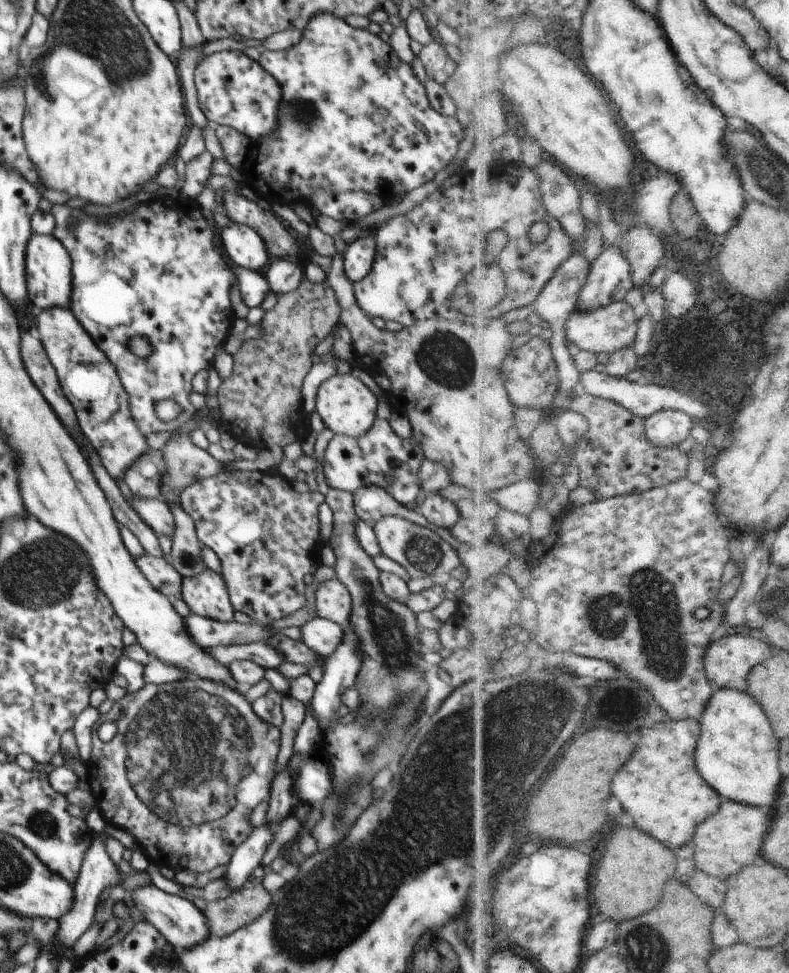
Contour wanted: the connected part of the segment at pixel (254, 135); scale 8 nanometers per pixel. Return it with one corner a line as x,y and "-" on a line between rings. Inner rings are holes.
230,44
223,51
206,56
196,65
194,82
200,110
215,126
235,128
253,142
276,130
282,88
258,61
244,54
239,46

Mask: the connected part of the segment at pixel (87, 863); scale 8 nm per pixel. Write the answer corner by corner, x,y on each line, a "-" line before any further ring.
101,834
96,836
86,854
84,854
84,860
82,860
82,866
80,866
80,872
78,872
78,880
74,887
74,900
70,912
66,912
64,916
58,919
58,950
60,952
66,952
68,949
72,949
78,938
92,926
94,922
94,915
96,914
96,908
101,894
107,888
114,888
114,886
121,885
127,895
131,895
134,890
138,890
140,886
154,886
152,878
147,870
136,871
135,874
124,874
120,871
119,866
116,866
110,858
108,852
106,852
106,846
104,846
104,840
102,840

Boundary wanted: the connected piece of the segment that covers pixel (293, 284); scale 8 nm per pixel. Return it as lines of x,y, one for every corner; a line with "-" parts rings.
288,259
274,260
266,270
266,280
273,293
283,295
300,286
304,279
304,272
298,263

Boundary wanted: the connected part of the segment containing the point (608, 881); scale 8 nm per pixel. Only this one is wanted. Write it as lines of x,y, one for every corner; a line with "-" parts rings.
619,825
608,844
608,850
600,860
598,882
592,895
606,916
618,922
632,920
648,914
662,902
666,884
678,874
678,869
677,851
666,846
665,842
636,826
630,829

